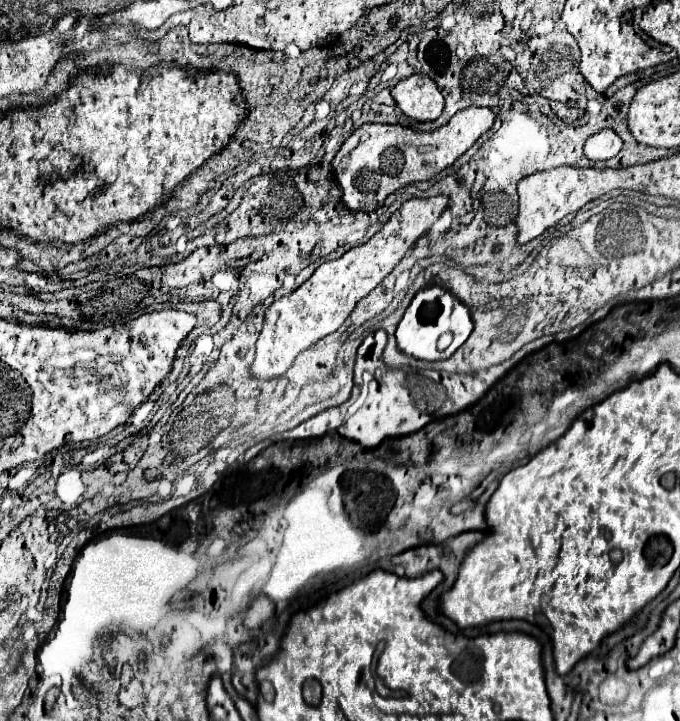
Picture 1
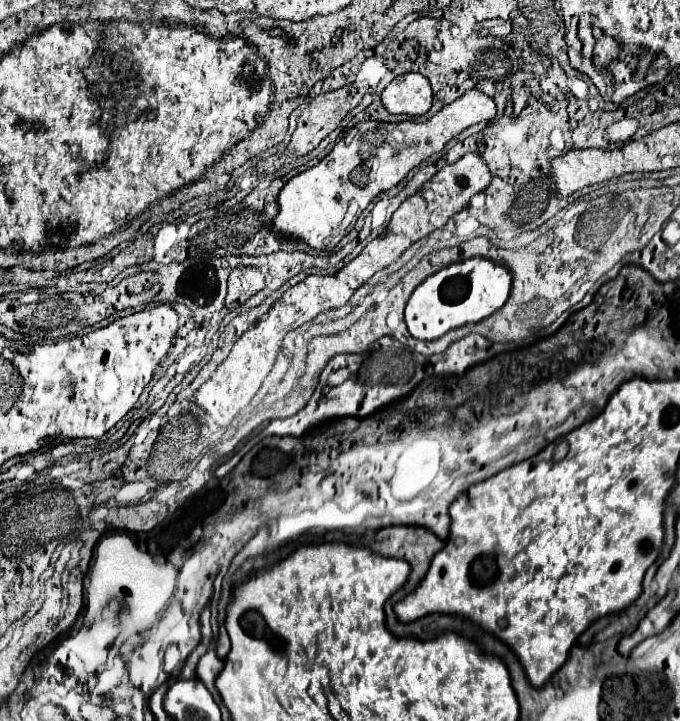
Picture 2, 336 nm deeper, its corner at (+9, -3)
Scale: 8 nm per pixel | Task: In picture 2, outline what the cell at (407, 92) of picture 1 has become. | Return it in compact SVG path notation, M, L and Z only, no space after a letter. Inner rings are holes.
M404 73L396 77L384 91L382 103L390 113L404 115L426 115L432 105L430 81L420 73Z

